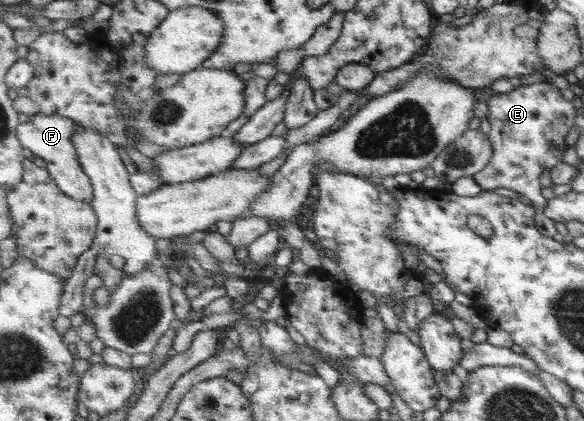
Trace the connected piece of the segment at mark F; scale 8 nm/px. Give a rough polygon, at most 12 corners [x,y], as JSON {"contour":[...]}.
{"contour":[[38,113],[18,128],[70,197],[92,204],[95,187],[70,117]]}

